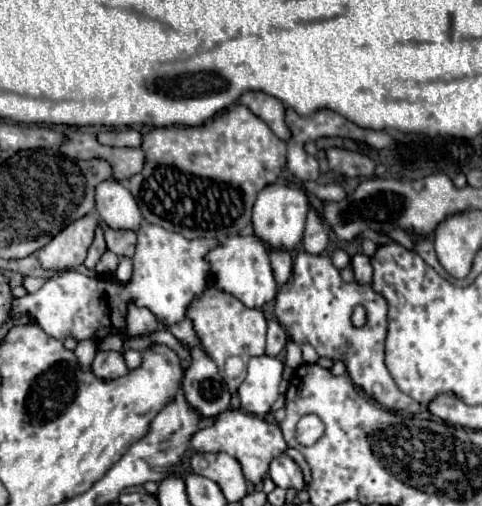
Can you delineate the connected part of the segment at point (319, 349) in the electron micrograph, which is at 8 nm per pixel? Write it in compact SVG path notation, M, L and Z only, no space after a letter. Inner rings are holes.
M298 251L290 281L278 289L274 313L294 343L310 343L320 357L342 361L354 385L362 387L366 395L376 399L384 409L408 415L416 415L420 411L420 403L396 387L384 365L382 343L386 339L386 299L382 299L380 293L374 293L372 285L360 285L356 281L344 283L328 255ZM356 305L362 305L368 313L368 325L364 327L352 325L352 311Z

